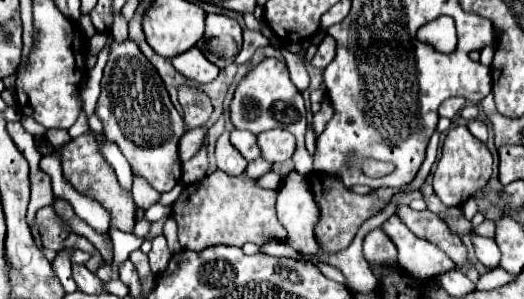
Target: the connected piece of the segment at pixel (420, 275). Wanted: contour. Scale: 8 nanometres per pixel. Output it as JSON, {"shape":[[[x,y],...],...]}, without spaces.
{"shape":[[[389,217],[381,229],[397,245],[399,263],[409,275],[417,279],[431,279],[435,275],[457,269],[455,263],[451,263],[451,259],[447,259],[447,255],[435,247],[435,243],[413,235],[403,223],[399,223],[399,217]]]}

